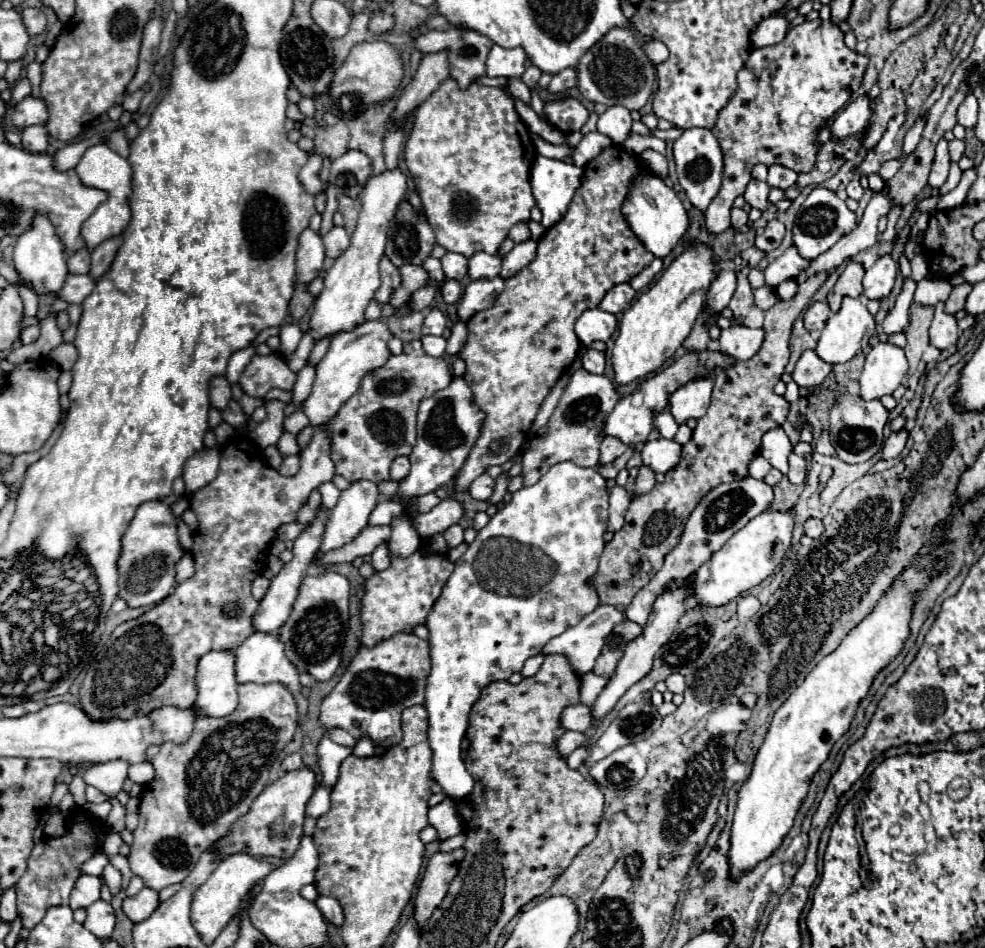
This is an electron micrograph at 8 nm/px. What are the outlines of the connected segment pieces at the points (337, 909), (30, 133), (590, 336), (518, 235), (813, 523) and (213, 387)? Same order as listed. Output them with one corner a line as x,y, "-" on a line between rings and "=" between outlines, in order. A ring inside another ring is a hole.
319,896
317,898
317,908
321,910
321,914
335,926
341,926
343,924
343,910
341,910
341,904
331,898
331,896
=
27,126
21,132
21,146
27,152
41,154
41,152
47,150
47,144
49,144
49,136
47,136
45,126
=
599,308
583,312
575,322
575,334
583,346
589,346
595,340
607,342
613,336
615,328
617,328
617,318
=
519,222
519,224
515,224
515,228
509,230
509,238
511,238
513,242
525,242
525,240
529,240
527,222
=
809,518
803,526
805,526
805,534
809,538
819,538
823,534
823,522
817,518
=
217,376
209,384
209,398
211,406
217,410
225,410
229,400
231,400
231,384
227,382
225,376

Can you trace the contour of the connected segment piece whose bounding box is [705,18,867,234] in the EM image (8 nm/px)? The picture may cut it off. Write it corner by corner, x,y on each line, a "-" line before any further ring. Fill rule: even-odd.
819,18
795,26
779,44
751,52
737,72
737,92
719,110
717,122
711,128
725,156
719,196
705,212
705,226
711,234
721,234
731,226
731,204
745,192
751,180
751,168
757,162
765,166
783,164
795,172
811,170
819,152
815,144
819,128
859,90
863,68
867,68
867,60
855,56
845,46
839,26

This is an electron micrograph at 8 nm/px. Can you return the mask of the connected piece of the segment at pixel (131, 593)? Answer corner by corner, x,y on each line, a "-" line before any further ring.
161,500
141,504
123,536
119,558
119,598
125,598
129,608
161,602
175,586
175,564
183,554
177,536
177,518
173,516
171,506

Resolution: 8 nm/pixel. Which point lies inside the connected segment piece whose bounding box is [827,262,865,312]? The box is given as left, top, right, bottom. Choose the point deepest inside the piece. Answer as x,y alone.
849,284

